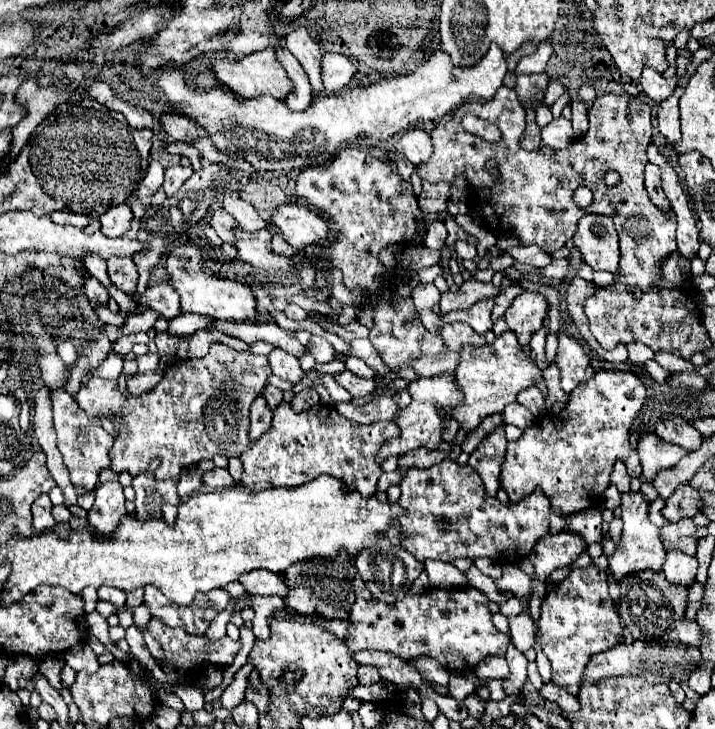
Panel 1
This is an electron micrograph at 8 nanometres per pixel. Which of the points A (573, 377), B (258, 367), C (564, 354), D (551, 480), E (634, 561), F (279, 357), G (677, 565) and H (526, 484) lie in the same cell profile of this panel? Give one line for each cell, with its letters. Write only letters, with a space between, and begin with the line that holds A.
A C
B
D H
E
F
G

